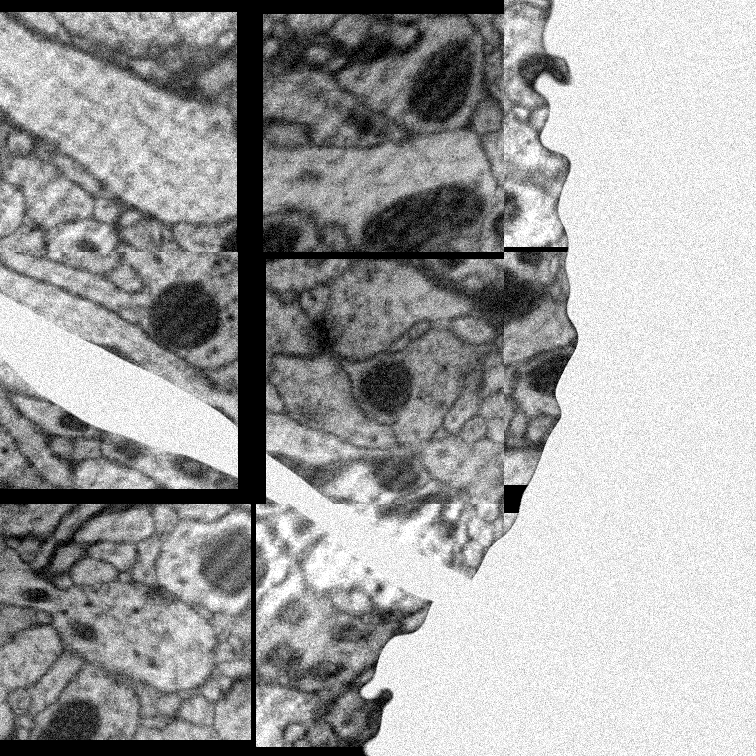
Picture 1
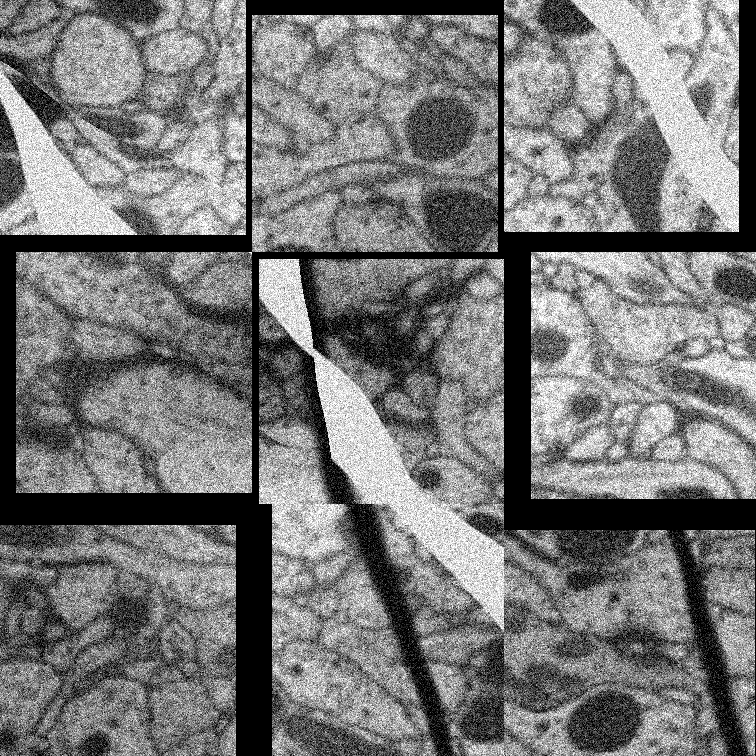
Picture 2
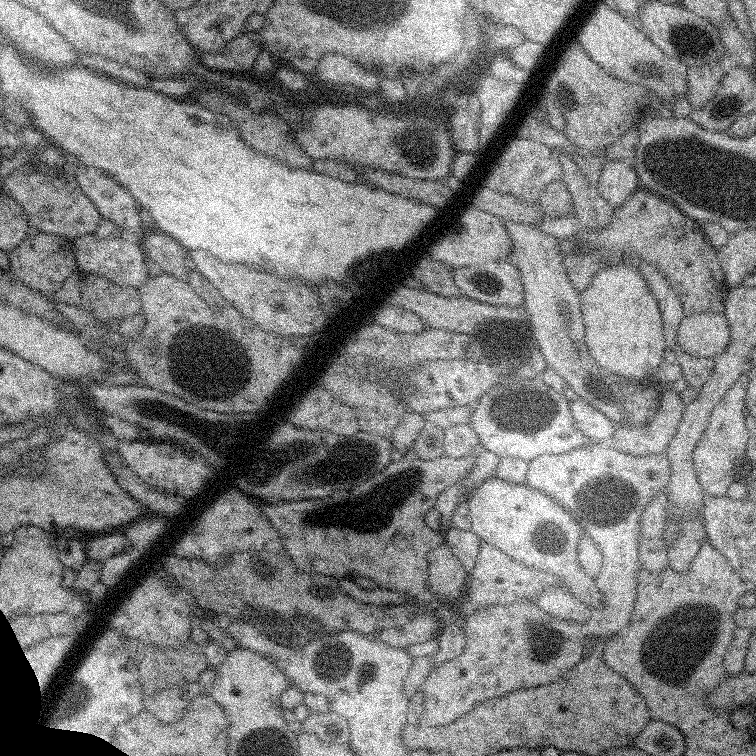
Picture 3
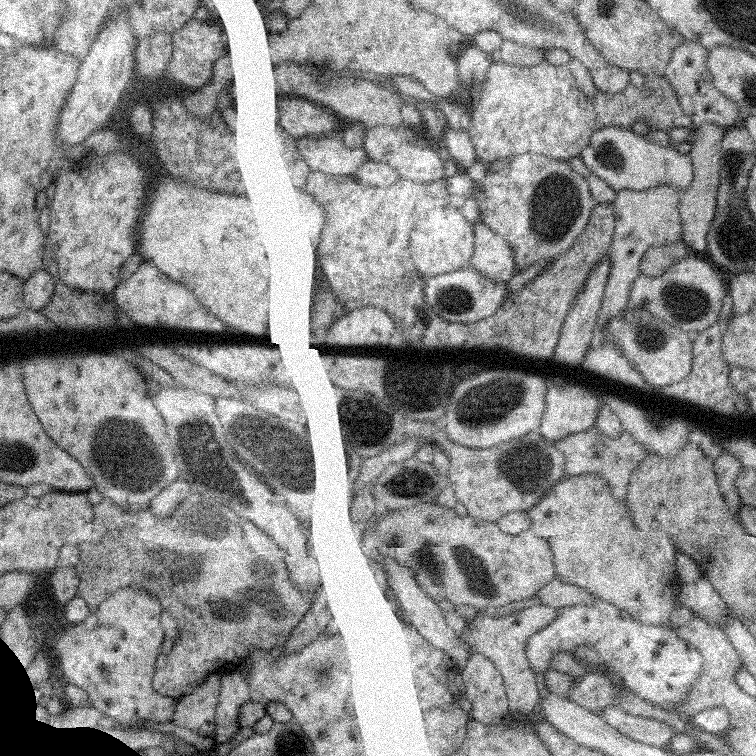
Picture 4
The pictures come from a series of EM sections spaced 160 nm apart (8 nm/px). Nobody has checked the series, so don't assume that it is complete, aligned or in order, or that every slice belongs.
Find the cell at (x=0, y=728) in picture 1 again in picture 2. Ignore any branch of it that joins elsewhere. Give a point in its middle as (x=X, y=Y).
(x=4, y=702)

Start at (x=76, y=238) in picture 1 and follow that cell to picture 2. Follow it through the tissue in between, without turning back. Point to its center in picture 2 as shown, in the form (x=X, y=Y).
(x=377, y=51)

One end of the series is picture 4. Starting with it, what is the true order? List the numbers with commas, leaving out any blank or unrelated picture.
4, 2, 3, 1

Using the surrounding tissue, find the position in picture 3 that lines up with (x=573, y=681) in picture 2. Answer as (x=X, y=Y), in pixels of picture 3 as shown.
(x=303, y=615)

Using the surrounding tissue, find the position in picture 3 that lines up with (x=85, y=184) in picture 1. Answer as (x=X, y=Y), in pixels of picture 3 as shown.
(x=98, y=195)

